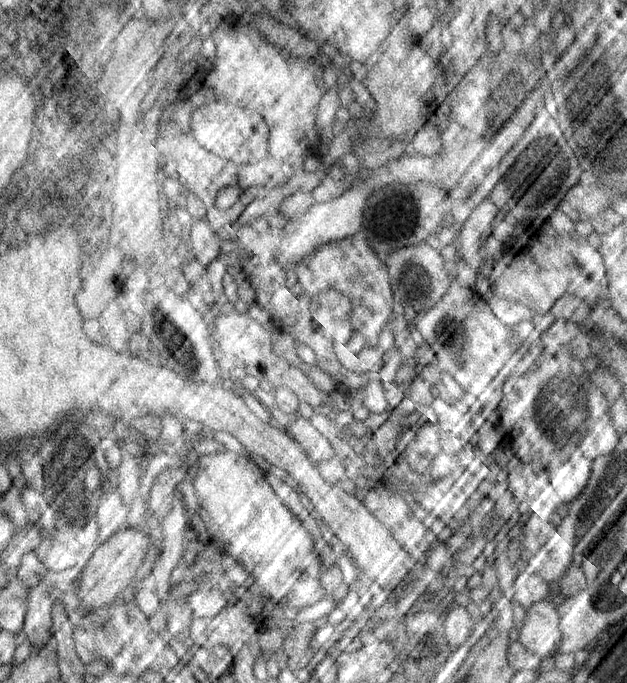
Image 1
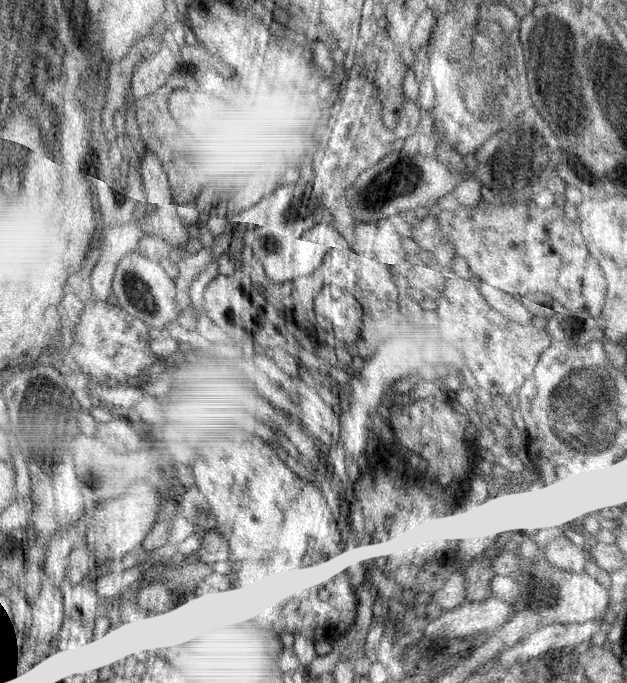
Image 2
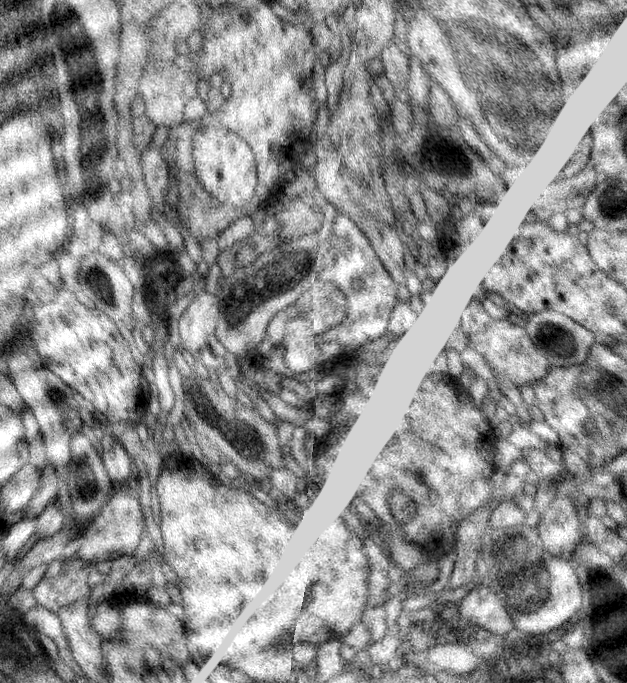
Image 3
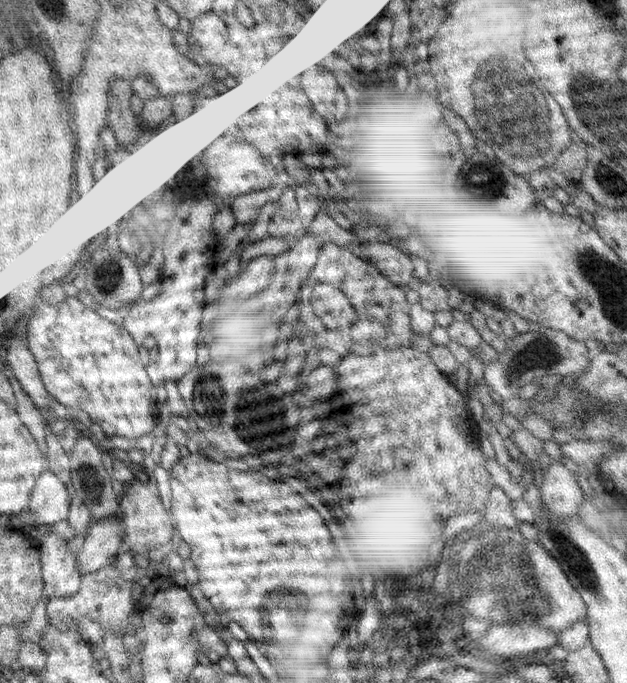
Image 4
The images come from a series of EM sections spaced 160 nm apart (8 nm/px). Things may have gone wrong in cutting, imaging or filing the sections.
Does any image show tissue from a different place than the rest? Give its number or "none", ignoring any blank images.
none

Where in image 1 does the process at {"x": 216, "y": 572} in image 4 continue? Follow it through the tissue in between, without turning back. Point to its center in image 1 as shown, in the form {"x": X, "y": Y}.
{"x": 235, "y": 502}

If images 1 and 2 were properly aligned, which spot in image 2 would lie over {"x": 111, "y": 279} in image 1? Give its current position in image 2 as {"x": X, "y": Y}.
{"x": 100, "y": 268}

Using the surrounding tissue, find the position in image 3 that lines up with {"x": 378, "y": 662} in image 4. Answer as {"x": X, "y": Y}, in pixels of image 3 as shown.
{"x": 405, "y": 632}

